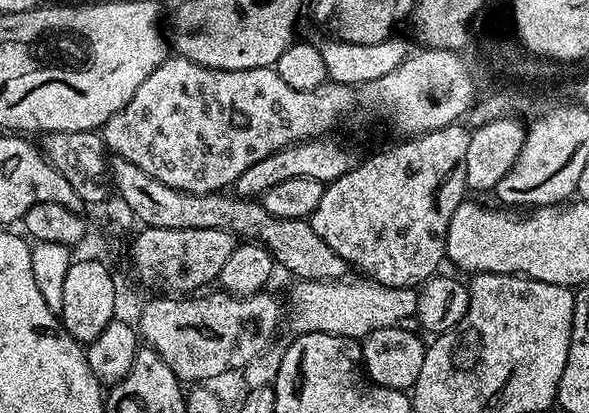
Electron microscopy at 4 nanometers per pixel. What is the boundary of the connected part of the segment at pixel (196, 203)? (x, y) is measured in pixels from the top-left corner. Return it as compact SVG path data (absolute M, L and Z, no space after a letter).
M113 155L110 160L110 184L115 195L120 196L134 210L137 221L144 228L162 230L226 230L237 238L265 245L272 254L273 261L280 264L299 280L343 280L349 275L350 265L318 234L314 234L307 219L278 218L264 209L263 203L256 198L245 198L229 194L227 191L194 194L180 192L177 188L158 182L146 170L136 165L135 159Z

